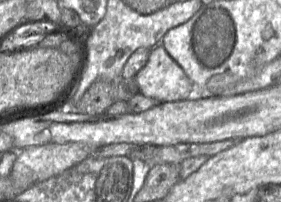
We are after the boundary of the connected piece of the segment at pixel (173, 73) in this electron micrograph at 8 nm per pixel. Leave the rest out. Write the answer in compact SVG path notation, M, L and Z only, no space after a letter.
M162 44L150 49L148 61L135 80L139 93L160 103L187 99L192 90L192 82Z

